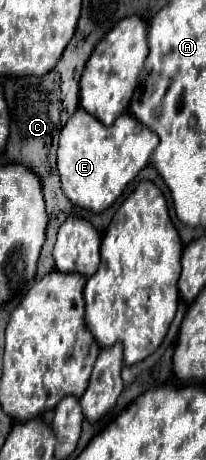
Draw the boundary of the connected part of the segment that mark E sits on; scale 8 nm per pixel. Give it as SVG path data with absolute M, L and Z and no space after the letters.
M78 108L60 134L58 174L62 190L72 204L90 212L104 212L148 164L156 146L158 136L132 114L122 114L112 126L104 126L92 114Z

